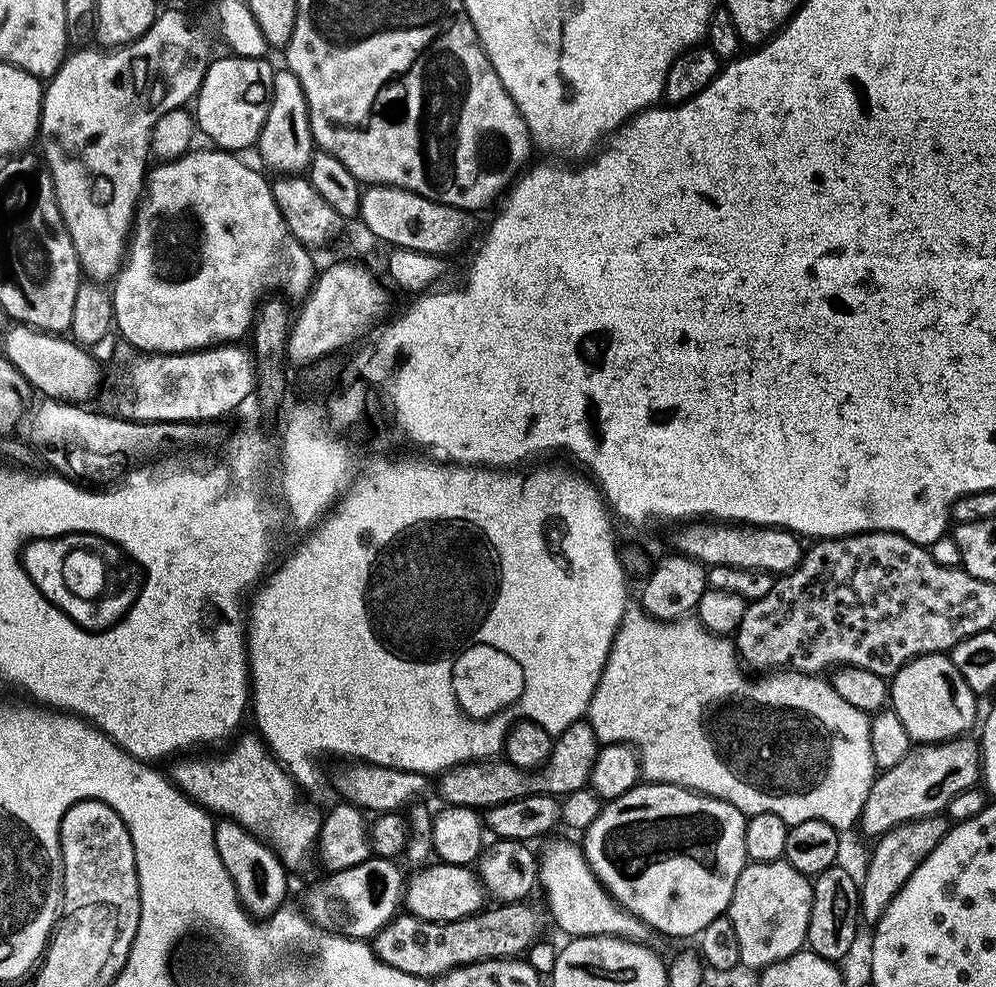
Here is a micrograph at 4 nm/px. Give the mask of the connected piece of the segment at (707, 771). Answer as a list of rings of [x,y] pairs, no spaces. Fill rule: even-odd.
[[[629,610],[624,613],[624,621],[616,632],[610,654],[606,658],[606,666],[598,678],[598,686],[588,703],[586,719],[594,730],[601,745],[631,744],[640,757],[640,771],[645,781],[654,784],[677,784],[683,788],[691,788],[693,792],[701,792],[703,796],[713,796],[719,800],[730,801],[745,817],[754,814],[778,814],[782,822],[789,826],[798,822],[821,820],[837,830],[845,830],[857,823],[870,794],[871,786],[876,781],[878,769],[874,754],[870,754],[870,719],[869,713],[856,709],[846,702],[841,694],[835,692],[827,679],[816,674],[780,670],[775,674],[760,674],[757,680],[747,680],[740,673],[741,661],[738,659],[736,645],[729,637],[716,636],[700,625],[695,618],[682,620],[655,620],[647,616],[643,610]]]

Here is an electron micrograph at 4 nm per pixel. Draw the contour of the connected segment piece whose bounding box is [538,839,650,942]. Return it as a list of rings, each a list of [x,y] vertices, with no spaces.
[[[549,839],[548,845],[538,856],[538,884],[545,888],[544,896],[548,899],[547,911],[556,919],[556,924],[565,932],[565,937],[575,938],[578,936],[617,936],[623,940],[647,941],[650,929],[643,920],[639,920],[630,910],[626,910],[612,895],[604,889],[598,877],[592,873],[592,867],[588,859],[584,857],[584,849],[579,843],[571,844],[568,840]]]

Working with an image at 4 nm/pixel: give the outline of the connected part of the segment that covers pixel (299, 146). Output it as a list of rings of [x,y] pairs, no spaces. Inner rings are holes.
[[[287,70],[274,71],[270,114],[266,114],[266,122],[260,131],[259,148],[261,158],[276,174],[300,174],[312,163],[314,141],[308,103],[302,94],[302,86],[298,86],[298,78],[294,78],[294,74]]]

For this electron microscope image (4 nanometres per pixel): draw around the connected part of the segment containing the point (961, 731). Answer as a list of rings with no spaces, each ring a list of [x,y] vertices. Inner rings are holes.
[[[931,652],[925,656],[916,656],[902,670],[898,670],[890,680],[890,708],[896,712],[906,728],[906,734],[916,744],[941,744],[943,740],[955,740],[963,737],[972,728],[976,720],[977,693],[966,686],[966,678],[958,674],[951,655]]]

